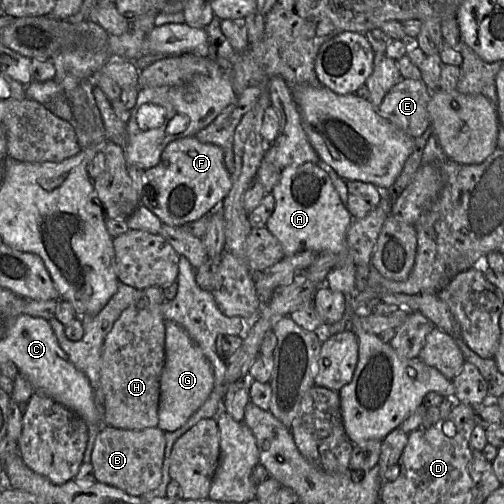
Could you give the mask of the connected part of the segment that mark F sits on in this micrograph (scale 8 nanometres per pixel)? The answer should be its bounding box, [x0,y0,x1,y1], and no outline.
[141,135,232,226]

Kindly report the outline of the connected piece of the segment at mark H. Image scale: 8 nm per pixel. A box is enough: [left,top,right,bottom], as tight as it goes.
[100,286,166,430]

